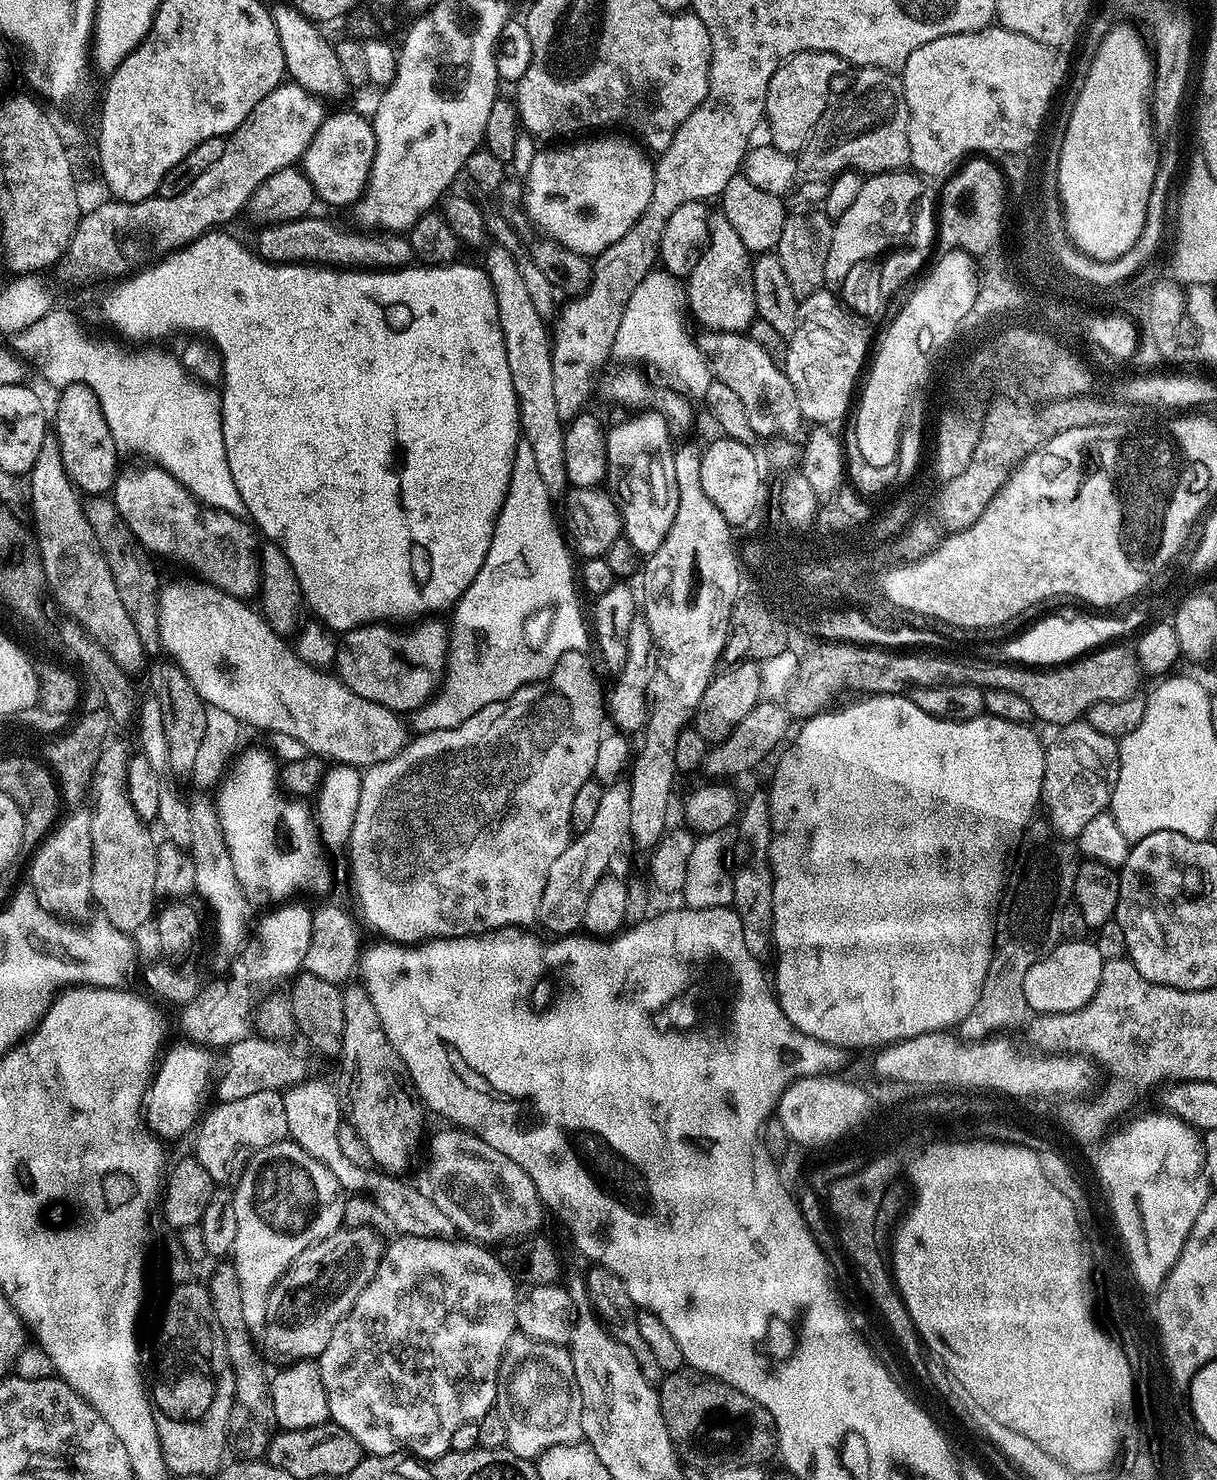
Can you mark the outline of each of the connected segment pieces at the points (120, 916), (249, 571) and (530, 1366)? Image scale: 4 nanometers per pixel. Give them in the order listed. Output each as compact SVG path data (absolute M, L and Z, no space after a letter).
M113 742L105 743L103 750L100 751L100 757L96 763L96 770L92 773L92 783L90 785L90 811L92 814L92 821L90 822L90 834L92 835L92 899L95 906L100 907L100 912L105 916L107 923L113 928L117 928L119 932L127 934L136 934L136 931L143 926L144 923L151 921L154 916L154 909L158 904L158 897L156 895L156 887L154 886L154 870L156 869L156 850L158 847L157 841L152 841L152 836L147 832L145 825L135 813L133 806L128 801L126 795L126 780L127 780L127 766L130 757L129 750L123 748L120 744L112 744Z
M147 467L128 468L125 472L123 469L110 493L118 514L136 537L137 545L194 568L228 596L255 597L260 590L260 561L258 540L253 529L243 519L195 500L190 490L186 490L186 486L182 486L182 482L178 482L178 478L171 476L166 469Z
M527 1338L519 1342L520 1356L505 1355L500 1363L494 1408L504 1419L504 1428L508 1431L508 1451L523 1460L535 1461L552 1448L584 1440L580 1421L582 1394L574 1378L574 1362L567 1347L539 1344Z

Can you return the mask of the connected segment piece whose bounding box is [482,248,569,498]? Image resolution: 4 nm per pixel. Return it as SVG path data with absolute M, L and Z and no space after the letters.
M492 248L482 267L491 282L498 306L499 326L502 328L506 360L509 363L511 382L514 383L516 401L519 404L520 429L523 439L533 447L537 469L542 482L553 498L563 495L568 488L565 470L564 424L558 418L555 405L554 376L550 330L545 317L535 309L518 268L508 254Z

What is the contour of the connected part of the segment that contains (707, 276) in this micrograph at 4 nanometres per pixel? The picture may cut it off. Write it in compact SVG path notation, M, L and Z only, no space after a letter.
M722 210L708 217L708 237L704 241L696 265L686 277L688 308L705 329L713 332L747 333L757 319L752 282L752 261L748 248L734 230L730 218Z

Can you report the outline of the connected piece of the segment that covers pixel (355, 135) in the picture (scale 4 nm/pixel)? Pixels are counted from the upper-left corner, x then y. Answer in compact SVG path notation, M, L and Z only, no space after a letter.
M336 112L325 115L324 124L304 152L302 170L310 178L317 197L336 208L355 205L364 195L372 177L372 163L376 158L376 139L372 121L356 112Z

